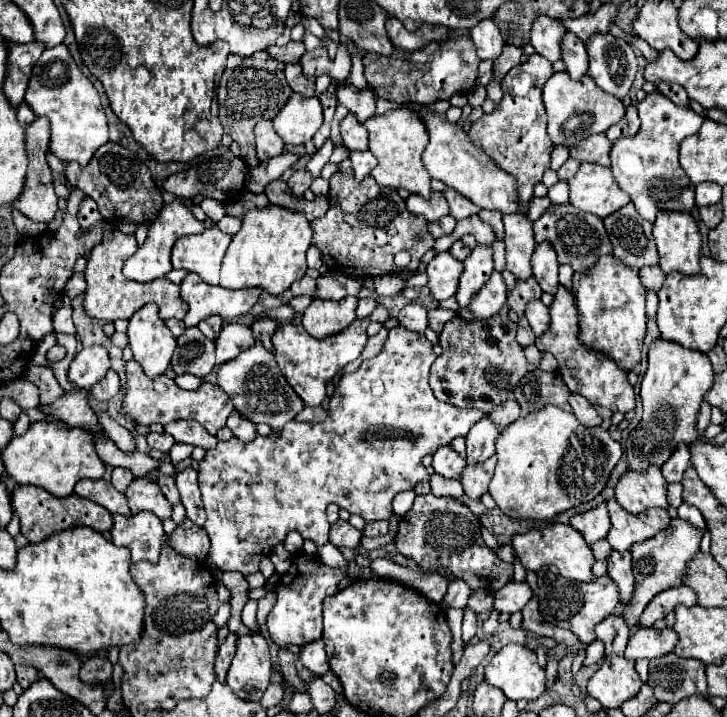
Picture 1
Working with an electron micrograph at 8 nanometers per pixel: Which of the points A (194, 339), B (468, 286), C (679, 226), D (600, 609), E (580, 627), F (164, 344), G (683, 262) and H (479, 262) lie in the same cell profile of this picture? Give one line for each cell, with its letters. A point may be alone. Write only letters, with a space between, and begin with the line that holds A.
A
B H
C G
D E
F

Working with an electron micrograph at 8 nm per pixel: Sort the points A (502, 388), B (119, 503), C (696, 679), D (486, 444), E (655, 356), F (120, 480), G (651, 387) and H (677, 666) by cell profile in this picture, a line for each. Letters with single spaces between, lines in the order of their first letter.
A
B
C H
D
E G
F

